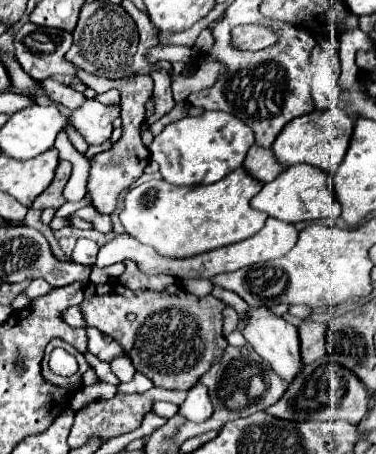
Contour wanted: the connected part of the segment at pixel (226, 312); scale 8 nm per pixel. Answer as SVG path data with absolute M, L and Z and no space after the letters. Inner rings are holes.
M225 306L221 314L223 314L223 334L227 336L231 330L235 330L239 326L239 316L231 306Z

